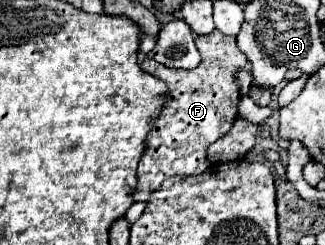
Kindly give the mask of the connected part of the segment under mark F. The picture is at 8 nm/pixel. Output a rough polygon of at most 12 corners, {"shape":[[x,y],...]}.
{"shape":[[217,29],[195,69],[141,69],[169,91],[139,159],[137,201],[211,165],[247,65]]}

